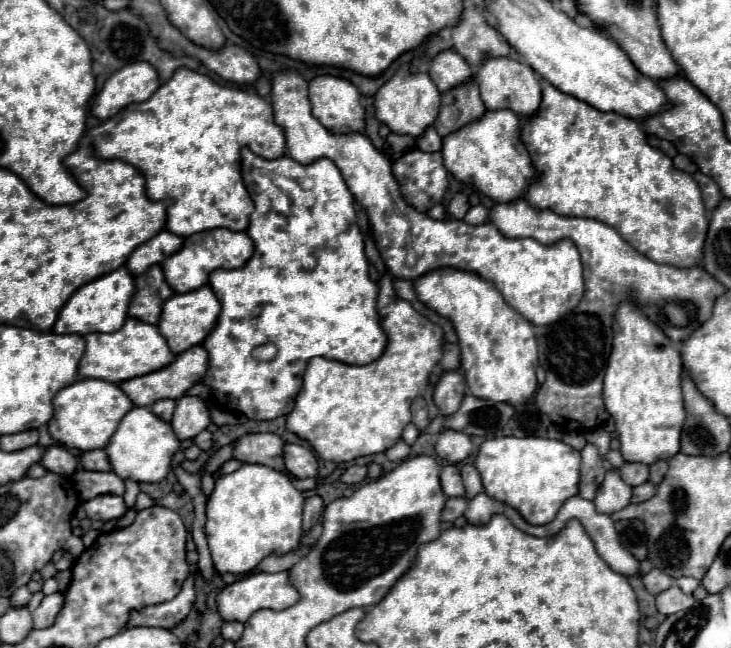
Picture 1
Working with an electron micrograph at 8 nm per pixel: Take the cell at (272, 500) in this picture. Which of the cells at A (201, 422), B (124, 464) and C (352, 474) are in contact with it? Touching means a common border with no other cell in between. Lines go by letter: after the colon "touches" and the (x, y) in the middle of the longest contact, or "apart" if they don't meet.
A: apart
B: apart
C: apart

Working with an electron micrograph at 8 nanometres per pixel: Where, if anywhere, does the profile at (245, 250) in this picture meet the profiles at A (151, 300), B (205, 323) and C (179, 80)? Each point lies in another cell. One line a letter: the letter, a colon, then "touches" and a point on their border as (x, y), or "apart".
A: touches (165, 279)
B: touches (191, 290)
C: touches (215, 227)

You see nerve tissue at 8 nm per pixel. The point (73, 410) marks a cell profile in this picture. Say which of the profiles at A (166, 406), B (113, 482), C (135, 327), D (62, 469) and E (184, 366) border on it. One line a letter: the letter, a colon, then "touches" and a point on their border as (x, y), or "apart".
A: apart
B: apart
C: touches (99, 378)
D: touches (66, 447)
E: touches (126, 394)

